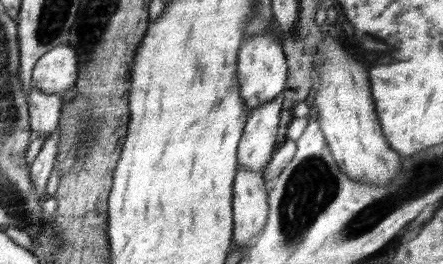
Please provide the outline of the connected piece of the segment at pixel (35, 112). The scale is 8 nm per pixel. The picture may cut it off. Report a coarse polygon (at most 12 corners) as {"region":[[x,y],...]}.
{"region":[[34,83],[28,94],[32,138],[47,140],[58,128],[63,94]]}

